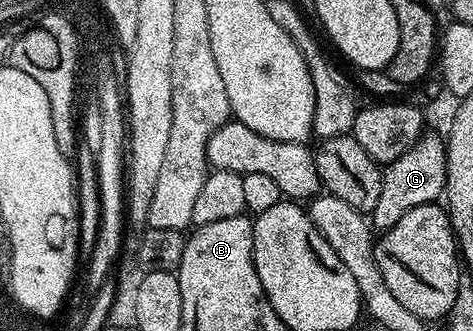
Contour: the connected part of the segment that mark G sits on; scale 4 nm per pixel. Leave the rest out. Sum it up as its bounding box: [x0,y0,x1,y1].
[369,134,447,230]

